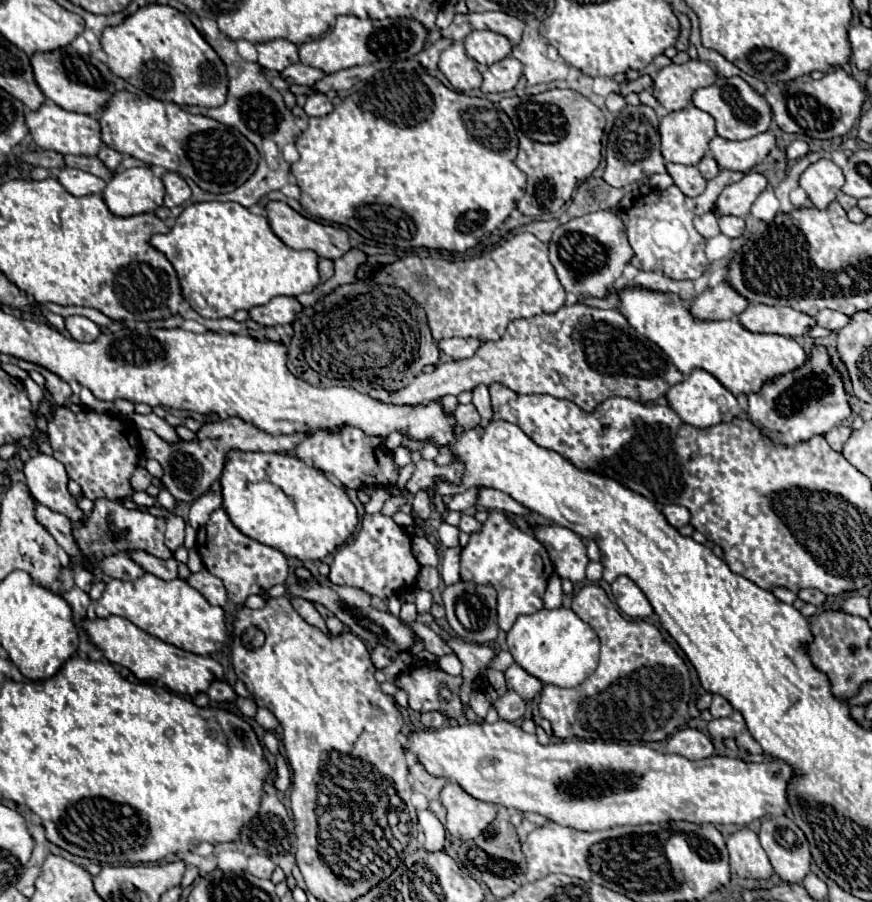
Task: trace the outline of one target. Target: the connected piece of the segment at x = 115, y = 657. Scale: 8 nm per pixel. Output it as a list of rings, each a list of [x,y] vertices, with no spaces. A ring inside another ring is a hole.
[[[110,615],[104,619],[96,617],[94,621],[86,617],[82,621],[82,627],[84,627],[88,639],[92,641],[92,645],[98,647],[104,653],[104,657],[108,657],[110,663],[128,667],[138,679],[156,679],[156,681],[162,681],[168,689],[172,689],[176,693],[188,693],[188,695],[206,691],[214,677],[222,679],[222,665],[218,661],[214,661],[212,657],[194,655],[194,653],[178,649],[170,643],[164,643],[162,639],[148,635],[146,631],[142,631],[140,627],[136,627],[134,623],[130,623],[124,617]]]

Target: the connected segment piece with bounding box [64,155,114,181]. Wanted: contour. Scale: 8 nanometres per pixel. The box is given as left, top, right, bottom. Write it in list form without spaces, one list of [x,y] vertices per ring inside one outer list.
[[[66,155],[64,157],[66,167],[76,167],[82,171],[88,171],[104,181],[110,181],[114,177],[114,171],[108,171],[108,167],[104,167],[104,163],[100,163],[98,157],[84,157],[84,155]]]

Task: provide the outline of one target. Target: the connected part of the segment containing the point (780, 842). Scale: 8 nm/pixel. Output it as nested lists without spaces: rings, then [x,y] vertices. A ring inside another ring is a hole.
[[[788,817],[764,819],[758,837],[768,853],[774,873],[786,883],[802,883],[810,873],[812,855],[808,841],[796,823]]]

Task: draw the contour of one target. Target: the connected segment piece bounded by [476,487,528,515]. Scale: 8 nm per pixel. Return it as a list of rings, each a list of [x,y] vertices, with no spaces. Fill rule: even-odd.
[[[478,487],[478,499],[476,499],[478,507],[490,509],[490,511],[504,511],[504,513],[514,513],[514,515],[526,515],[528,509],[524,505],[520,505],[518,501],[514,501],[510,495],[490,489],[490,487]]]

